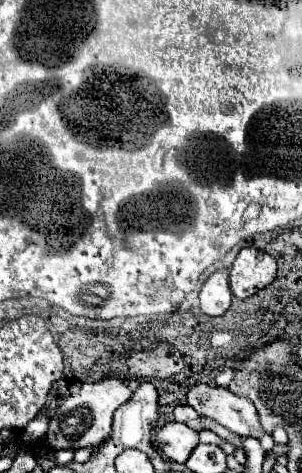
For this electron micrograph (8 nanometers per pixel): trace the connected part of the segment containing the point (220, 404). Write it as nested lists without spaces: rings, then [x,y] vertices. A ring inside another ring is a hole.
[[[197,384],[187,392],[187,404],[199,416],[213,418],[241,438],[257,438],[261,446],[263,438],[269,436],[259,426],[253,402],[245,396],[233,394],[229,388],[211,388],[209,384]]]

